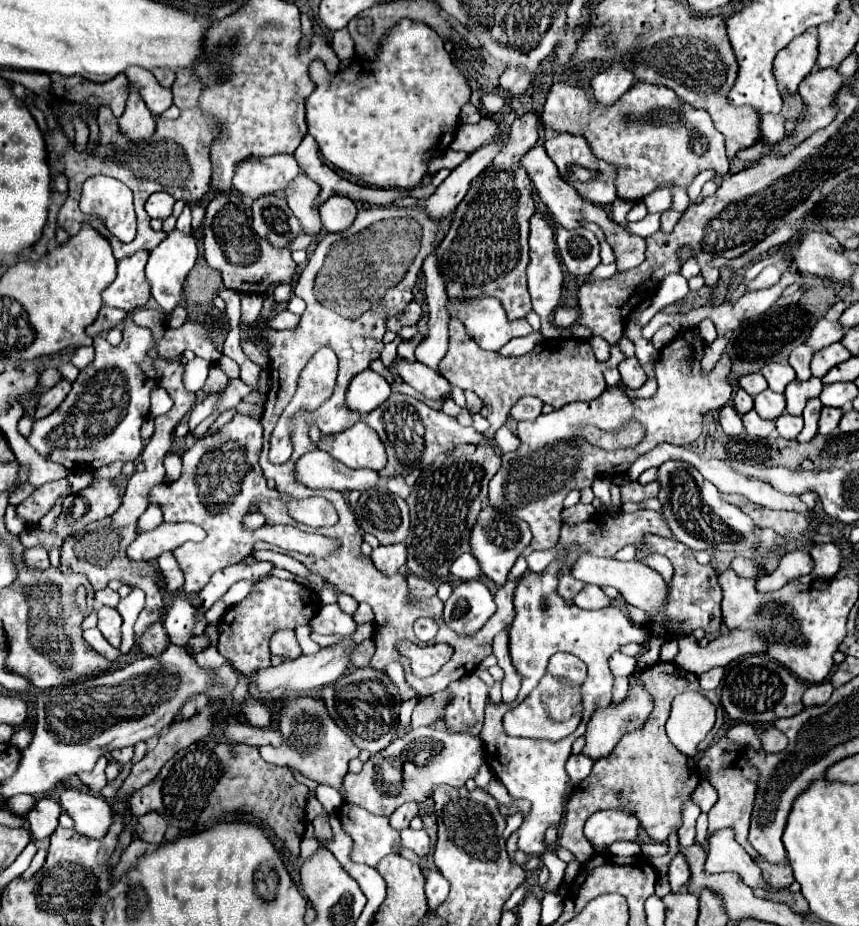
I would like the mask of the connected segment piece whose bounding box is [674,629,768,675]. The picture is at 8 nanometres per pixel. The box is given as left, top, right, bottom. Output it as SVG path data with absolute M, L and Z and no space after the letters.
M726 631L724 635L710 641L706 647L700 647L694 635L678 639L680 651L674 659L676 667L686 673L700 675L712 667L726 667L730 661L742 655L766 653L768 639L758 631Z

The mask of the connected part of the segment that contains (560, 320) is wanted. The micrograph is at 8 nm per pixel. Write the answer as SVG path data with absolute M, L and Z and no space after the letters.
M562 305L554 313L554 323L558 327L572 327L576 321L578 321L578 309L574 309L574 307Z

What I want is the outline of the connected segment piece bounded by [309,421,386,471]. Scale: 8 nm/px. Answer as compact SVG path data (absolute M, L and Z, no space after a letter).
M358 421L350 429L334 435L322 435L319 428L312 425L310 427L309 435L316 445L322 451L330 453L334 459L342 461L344 465L352 469L360 467L370 467L374 471L384 469L386 465L384 445L378 439L376 431L372 431L364 421Z

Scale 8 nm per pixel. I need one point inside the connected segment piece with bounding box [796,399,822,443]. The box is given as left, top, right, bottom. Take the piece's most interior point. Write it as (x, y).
(812, 412)

